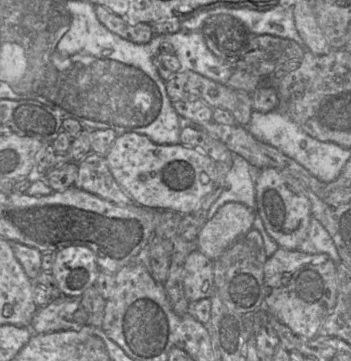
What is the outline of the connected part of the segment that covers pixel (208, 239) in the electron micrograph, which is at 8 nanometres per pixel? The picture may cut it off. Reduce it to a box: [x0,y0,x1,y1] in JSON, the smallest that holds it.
[197,202,256,260]

